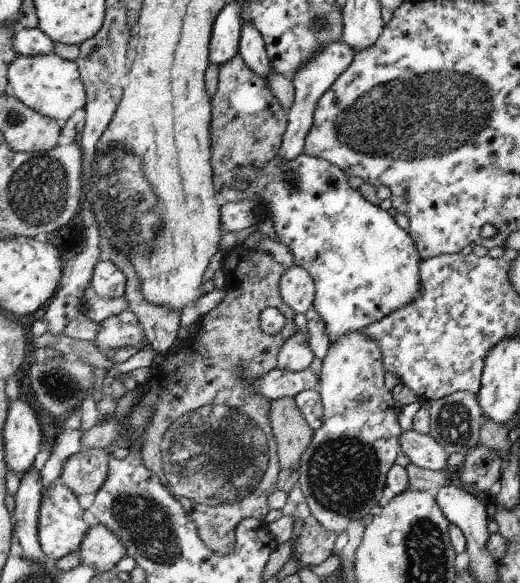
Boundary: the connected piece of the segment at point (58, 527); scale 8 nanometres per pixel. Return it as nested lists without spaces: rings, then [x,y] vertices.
[[[58,479],[55,485],[50,485],[40,499],[38,511],[38,538],[42,552],[49,560],[56,562],[65,556],[78,551],[81,541],[87,535],[89,525],[83,519],[83,509],[77,503],[77,495],[69,486]]]

